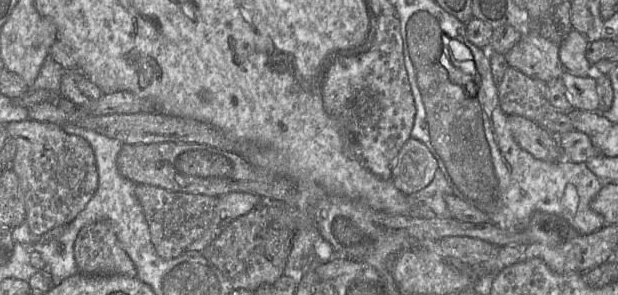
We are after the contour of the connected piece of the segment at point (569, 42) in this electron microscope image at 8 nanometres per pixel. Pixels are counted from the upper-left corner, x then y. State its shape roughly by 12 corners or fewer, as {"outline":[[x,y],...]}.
{"outline":[[572,30],[560,44],[559,58],[569,73],[594,73],[586,58],[589,38]]}

